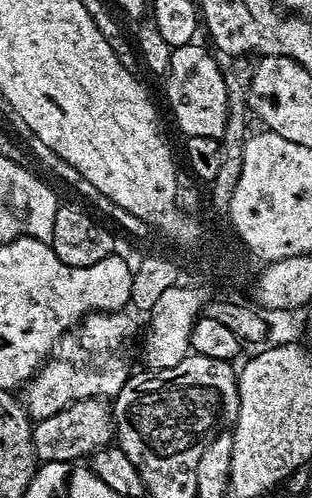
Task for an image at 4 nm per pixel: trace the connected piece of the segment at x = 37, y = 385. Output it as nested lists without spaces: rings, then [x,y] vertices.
[[[111,310],[87,314],[86,326],[86,366],[77,366],[74,362],[54,362],[50,360],[26,383],[24,387],[24,405],[31,419],[41,420],[68,408],[74,402],[89,398],[113,399],[124,388],[132,376],[130,361],[136,354],[136,340],[140,328],[126,310]]]

